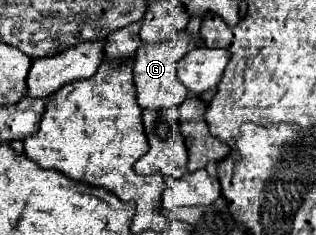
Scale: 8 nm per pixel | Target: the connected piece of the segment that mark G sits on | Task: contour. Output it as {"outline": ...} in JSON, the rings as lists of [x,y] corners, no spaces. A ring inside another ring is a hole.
{"outline":[[[186,28],[178,34],[178,38],[168,42],[156,42],[156,44],[144,44],[138,48],[134,58],[134,84],[136,84],[136,100],[142,108],[172,108],[180,106],[184,98],[188,96],[188,90],[184,84],[176,78],[176,62],[184,58],[192,48],[198,48],[202,44],[200,38],[192,36]]]}

